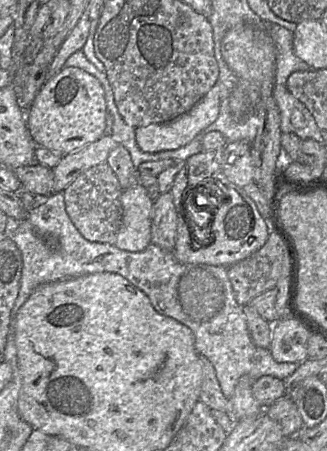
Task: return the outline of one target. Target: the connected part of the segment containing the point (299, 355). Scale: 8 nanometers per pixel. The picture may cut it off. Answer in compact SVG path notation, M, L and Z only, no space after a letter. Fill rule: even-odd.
M282 317L271 322L271 343L269 351L278 363L301 363L307 359L308 333L296 321Z

